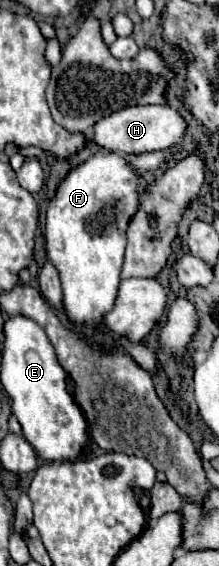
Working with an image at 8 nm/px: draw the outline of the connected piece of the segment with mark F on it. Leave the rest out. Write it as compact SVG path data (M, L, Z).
M100 149L88 161L68 171L66 179L58 185L54 197L48 203L44 223L46 253L52 265L56 265L56 269L60 271L60 281L64 289L64 309L70 321L74 325L86 327L88 331L94 331L92 325L102 323L104 313L114 307L126 249L126 227L138 211L138 179L140 173L134 169L126 153Z

